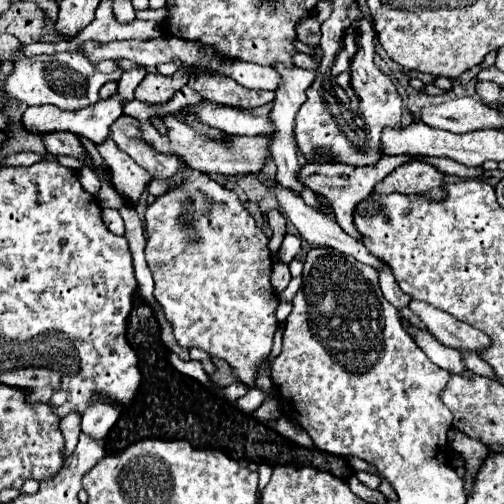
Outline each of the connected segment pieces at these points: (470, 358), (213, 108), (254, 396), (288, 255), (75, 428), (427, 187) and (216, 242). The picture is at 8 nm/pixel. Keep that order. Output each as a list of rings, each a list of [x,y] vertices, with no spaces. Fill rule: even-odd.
[[[462,352],[462,360],[464,360],[464,364],[466,364],[466,368],[468,370],[472,370],[474,374],[480,374],[480,376],[488,376],[488,378],[496,378],[494,376],[494,372],[492,372],[492,368],[478,356],[478,354],[470,354],[470,352]]]
[[[204,100],[198,106],[188,106],[184,110],[192,110],[196,114],[200,114],[200,120],[204,124],[220,126],[220,130],[224,130],[226,134],[232,134],[232,136],[258,136],[258,134],[270,134],[272,132],[272,124],[268,118],[246,116],[246,114],[242,114],[230,106],[214,104],[208,100]]]
[[[252,388],[246,396],[242,396],[240,400],[236,400],[236,407],[247,414],[257,410],[264,401],[264,394],[258,388]]]
[[[286,234],[280,246],[280,252],[276,254],[276,260],[290,264],[292,258],[298,254],[301,249],[301,239],[298,236]]]
[[[70,412],[60,420],[60,430],[62,430],[62,434],[66,434],[66,454],[72,454],[78,444],[80,420],[82,420],[82,416],[78,412]]]
[[[410,160],[390,172],[374,190],[376,192],[422,192],[434,200],[442,200],[446,192],[442,190],[442,174],[424,162]]]
[[[186,168],[180,186],[170,188],[154,200],[146,210],[146,262],[154,276],[154,298],[164,308],[166,320],[174,328],[174,336],[182,348],[200,348],[210,356],[224,358],[236,372],[236,378],[250,388],[256,380],[256,366],[272,350],[272,338],[278,328],[274,316],[278,298],[270,286],[272,258],[268,238],[254,224],[236,192],[220,186],[204,172]]]

